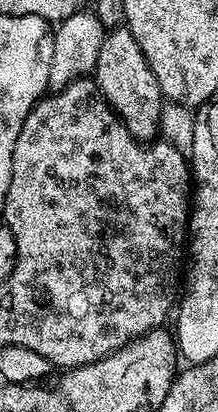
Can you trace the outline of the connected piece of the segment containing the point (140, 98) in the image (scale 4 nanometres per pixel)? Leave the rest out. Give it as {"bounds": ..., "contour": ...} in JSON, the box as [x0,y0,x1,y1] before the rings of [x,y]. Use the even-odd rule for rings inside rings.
{"bounds":[95,27,163,142],"contour":[[[110,27],[106,31],[103,46],[99,46],[95,83],[136,140],[149,142],[160,133],[163,97],[159,82],[155,82],[155,74],[151,74],[151,66],[147,66],[147,58],[143,58],[143,50],[139,50],[139,42],[135,42],[135,34],[129,28]]]}

